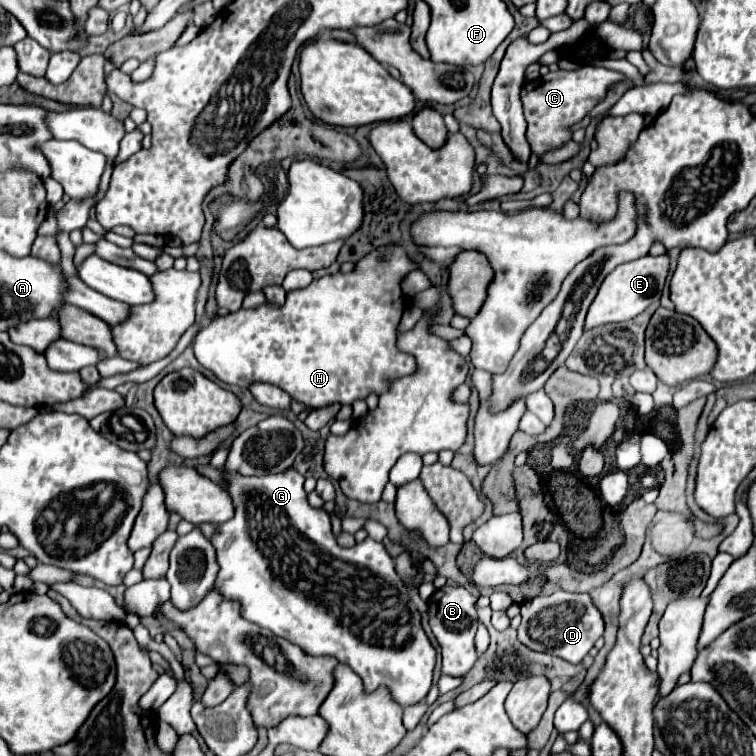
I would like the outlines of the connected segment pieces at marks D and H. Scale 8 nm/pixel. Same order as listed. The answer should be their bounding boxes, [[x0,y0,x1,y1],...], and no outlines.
[[518,590,604,664],[192,244,418,408]]

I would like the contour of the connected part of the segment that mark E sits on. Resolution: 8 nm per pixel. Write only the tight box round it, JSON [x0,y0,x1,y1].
[586,254,670,328]

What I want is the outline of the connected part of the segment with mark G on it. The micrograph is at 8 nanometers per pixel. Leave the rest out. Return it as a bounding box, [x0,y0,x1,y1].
[210,468,436,706]

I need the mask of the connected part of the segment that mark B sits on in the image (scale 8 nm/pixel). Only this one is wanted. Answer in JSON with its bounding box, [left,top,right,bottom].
[428,586,478,676]

